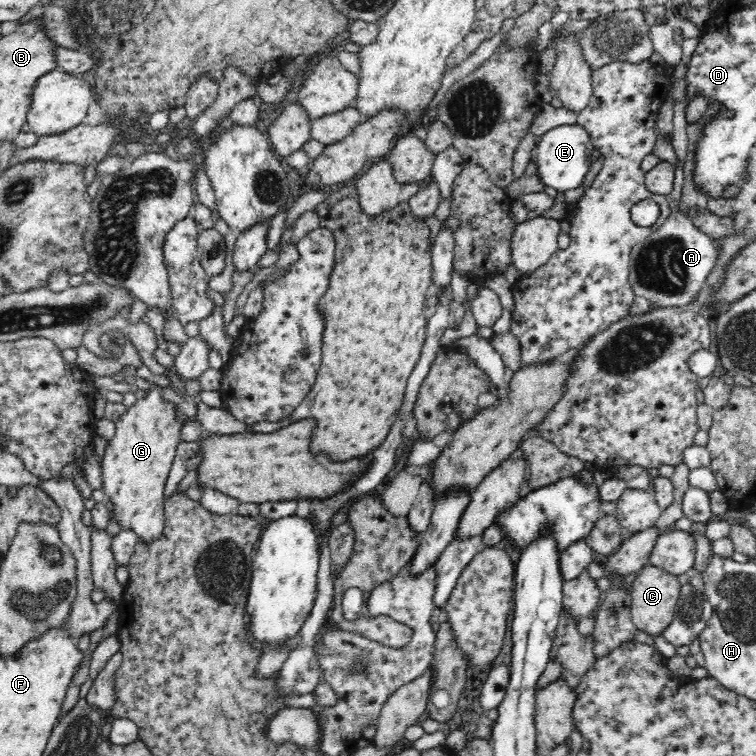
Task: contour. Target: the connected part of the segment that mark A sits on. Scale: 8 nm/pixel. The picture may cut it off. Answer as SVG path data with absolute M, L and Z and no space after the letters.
M686 78L675 82L669 89L669 97L675 99L673 108L672 145L678 159L674 170L673 190L670 192L670 214L652 234L633 246L628 266L628 279L634 289L634 296L646 298L652 308L683 307L692 309L695 298L700 297L706 277L718 262L716 239L704 233L692 223L692 219L679 211L684 180L684 163L689 139L686 133L685 110L687 108Z

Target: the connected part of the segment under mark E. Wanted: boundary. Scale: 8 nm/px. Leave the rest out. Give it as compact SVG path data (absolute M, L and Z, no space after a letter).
M562 124L538 138L531 160L536 163L538 175L545 186L552 186L556 192L564 193L582 185L582 180L592 164L594 148L590 134L581 125Z

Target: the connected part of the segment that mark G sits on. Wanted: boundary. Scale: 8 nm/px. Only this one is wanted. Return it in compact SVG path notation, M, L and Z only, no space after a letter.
M153 384L144 398L136 399L131 407L116 418L115 434L101 458L102 491L112 502L113 516L122 529L132 529L137 540L145 544L162 536L164 526L164 490L173 464L178 443L182 442L182 422L176 417L176 403L162 397L162 387Z

